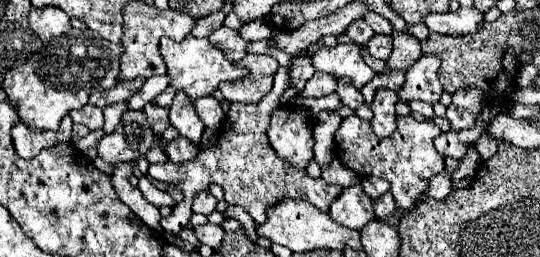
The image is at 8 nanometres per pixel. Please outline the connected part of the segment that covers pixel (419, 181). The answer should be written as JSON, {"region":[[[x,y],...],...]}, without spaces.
{"region":[[[349,116],[341,122],[335,134],[335,148],[337,158],[357,172],[361,178],[377,176],[385,178],[391,184],[391,194],[395,198],[395,206],[401,212],[409,212],[417,200],[425,194],[429,180],[443,170],[443,156],[433,146],[433,138],[439,136],[441,130],[429,120],[415,120],[413,116],[399,116],[397,130],[391,138],[375,136],[371,122],[359,116]]]}

